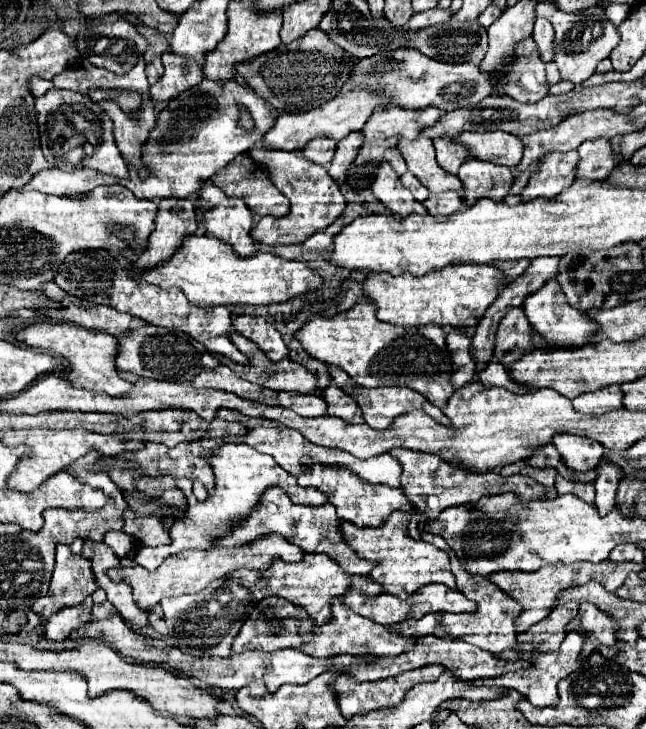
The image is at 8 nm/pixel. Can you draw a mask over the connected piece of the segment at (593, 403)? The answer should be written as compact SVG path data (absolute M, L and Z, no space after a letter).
M619 384L605 386L601 390L593 390L587 394L581 394L573 400L573 408L585 414L605 414L609 410L623 408L623 392Z

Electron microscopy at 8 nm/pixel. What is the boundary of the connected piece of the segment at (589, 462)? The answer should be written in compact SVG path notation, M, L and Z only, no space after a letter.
M555 434L553 444L559 450L565 466L577 472L593 470L605 454L605 448L601 448L601 444L575 434Z

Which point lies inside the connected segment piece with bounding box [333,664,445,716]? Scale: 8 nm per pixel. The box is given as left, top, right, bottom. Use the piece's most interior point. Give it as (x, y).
(354, 697)

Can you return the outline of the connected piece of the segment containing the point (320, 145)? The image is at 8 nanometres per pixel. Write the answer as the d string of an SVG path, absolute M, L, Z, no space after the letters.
M317 140L317 146L305 146L303 148L303 158L307 158L309 162L315 162L315 164L329 164L333 160L333 152L335 152L335 146L337 142L335 140Z

